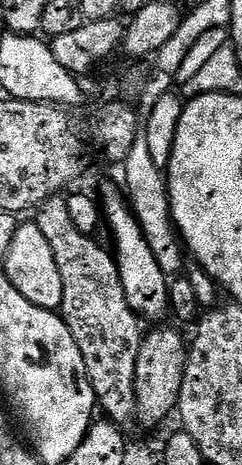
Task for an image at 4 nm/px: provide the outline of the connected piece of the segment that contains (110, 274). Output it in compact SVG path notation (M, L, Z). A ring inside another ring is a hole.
M57 195L45 201L34 213L34 224L46 235L50 242L50 251L54 251L54 263L58 263L58 275L62 275L62 303L59 314L64 318L70 335L74 335L78 351L82 351L82 359L86 363L88 378L96 396L96 404L105 409L107 416L115 424L124 427L131 417L137 416L136 411L136 364L142 340L141 318L133 313L122 287L120 272L116 266L115 256L104 249L89 234L78 231L70 219L67 200Z

